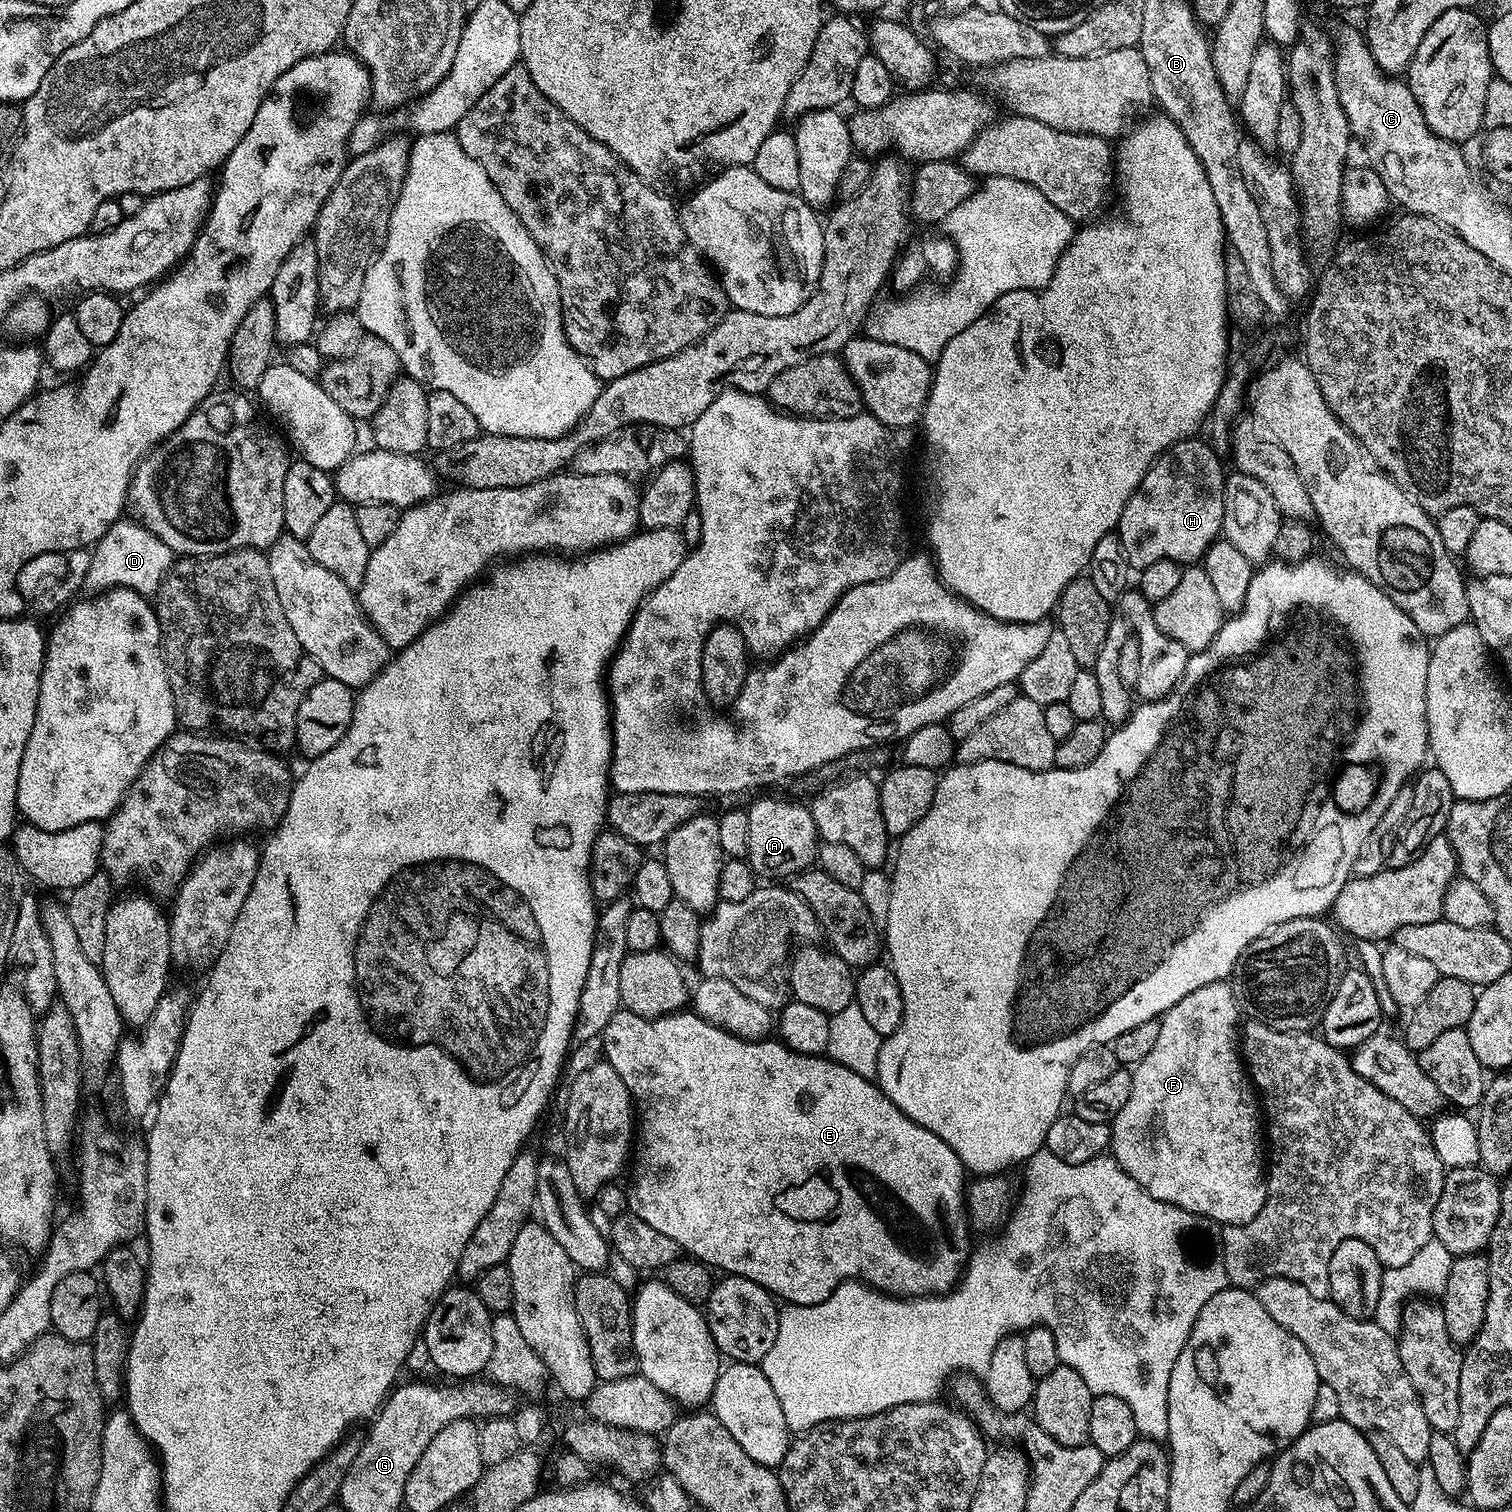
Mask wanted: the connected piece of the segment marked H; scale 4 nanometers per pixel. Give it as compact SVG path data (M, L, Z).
M1200 438L1179 440L1167 448L1152 464L1152 469L1142 478L1138 490L1126 502L1118 525L1122 550L1128 559L1128 567L1139 570L1150 562L1173 560L1185 566L1203 561L1206 550L1221 535L1224 527L1224 482L1226 471L1220 465L1221 457L1211 443L1203 444Z

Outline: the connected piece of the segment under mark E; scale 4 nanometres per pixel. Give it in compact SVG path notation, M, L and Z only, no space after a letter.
M684 1010L671 1016L660 1016L656 1020L642 1018L633 1012L618 1011L614 1014L614 1018L610 1018L610 1026L606 1026L602 1037L603 1044L603 1059L607 1060L610 1066L614 1066L614 1070L618 1070L618 1078L622 1078L622 1082L626 1082L626 1090L632 1096L634 1112L638 1117L638 1127L634 1132L634 1163L631 1165L631 1168L633 1167L632 1185L627 1185L626 1188L628 1193L628 1212L633 1216L642 1218L642 1222L647 1222L648 1225L654 1226L654 1230L666 1234L666 1238L670 1238L680 1247L681 1253L687 1254L691 1259L698 1260L702 1264L707 1264L713 1270L721 1268L721 1273L729 1276L741 1276L750 1282L758 1282L758 1286L762 1286L768 1292L771 1292L773 1297L779 1298L781 1301L784 1299L784 1302L788 1304L817 1304L826 1298L830 1298L830 1294L834 1294L834 1290L838 1285L850 1280L859 1280L867 1284L869 1288L875 1288L878 1292L901 1298L943 1294L952 1291L956 1287L962 1275L962 1266L969 1263L970 1251L968 1252L968 1247L972 1244L971 1238L968 1237L970 1221L966 1203L966 1179L964 1180L966 1169L964 1163L958 1158L958 1154L954 1154L954 1150L950 1150L950 1146L946 1146L946 1142L942 1142L942 1138L938 1138L938 1134L930 1134L930 1130L918 1126L909 1116L902 1114L902 1110L898 1110L898 1106L894 1106L890 1102L890 1098L880 1088L879 1083L862 1078L862 1074L854 1074L854 1070L846 1070L846 1066L829 1060L827 1055L807 1056L806 1054L792 1052L776 1038L743 1040L737 1036L731 1036L726 1030L706 1023L701 1016L697 1016L691 1010Z

